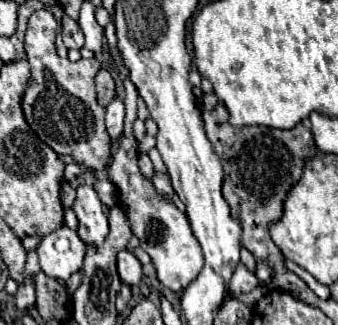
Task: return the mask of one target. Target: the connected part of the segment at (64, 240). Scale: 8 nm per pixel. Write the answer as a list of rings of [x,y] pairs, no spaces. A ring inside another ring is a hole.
[[[61,226],[47,234],[37,246],[41,270],[57,280],[67,280],[73,272],[81,270],[85,258],[85,244],[75,230]]]

